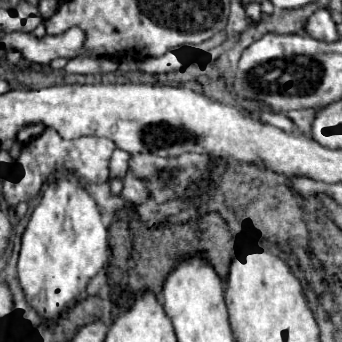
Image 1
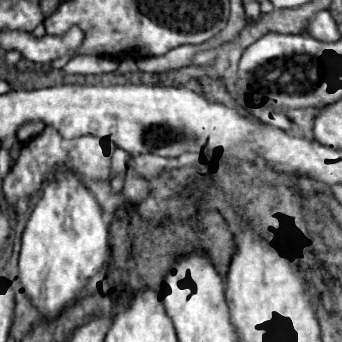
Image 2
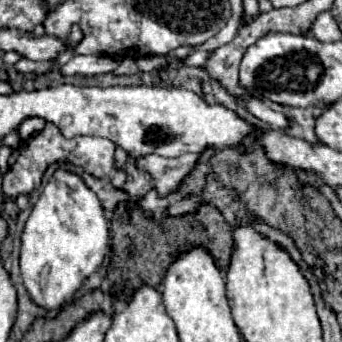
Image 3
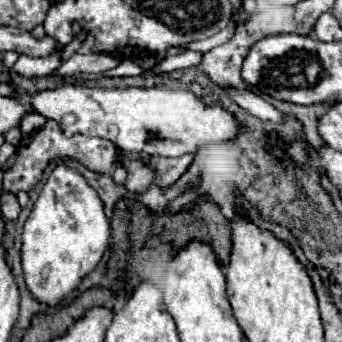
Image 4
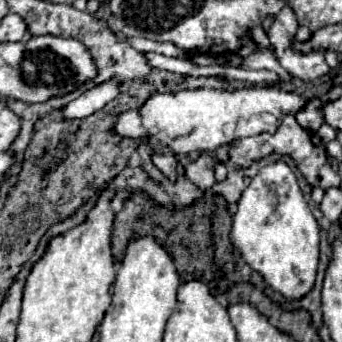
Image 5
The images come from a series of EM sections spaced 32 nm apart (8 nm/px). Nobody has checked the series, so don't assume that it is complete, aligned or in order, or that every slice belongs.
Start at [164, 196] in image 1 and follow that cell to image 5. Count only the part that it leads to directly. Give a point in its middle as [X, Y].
[168, 165]

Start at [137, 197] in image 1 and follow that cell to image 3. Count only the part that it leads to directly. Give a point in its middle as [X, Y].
[139, 181]

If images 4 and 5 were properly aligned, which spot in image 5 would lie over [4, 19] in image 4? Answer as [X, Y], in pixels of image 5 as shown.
[337, 19]

